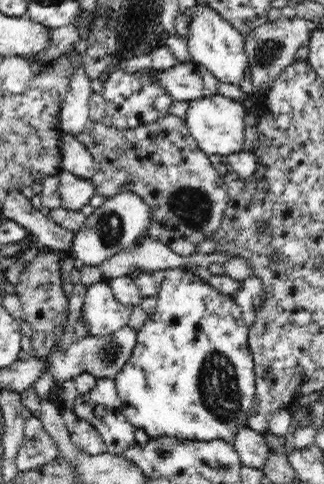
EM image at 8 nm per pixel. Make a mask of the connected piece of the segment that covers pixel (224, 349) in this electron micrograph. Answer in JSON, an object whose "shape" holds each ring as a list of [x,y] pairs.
{"shape":[[[171,268],[166,270],[165,281],[160,285],[156,293],[157,307],[153,314],[149,314],[145,325],[136,334],[136,342],[132,349],[132,354],[125,362],[123,369],[114,377],[118,398],[122,405],[122,415],[134,427],[144,431],[149,440],[157,437],[172,437],[183,441],[215,441],[220,439],[225,443],[233,445],[237,433],[248,425],[249,415],[252,409],[252,399],[254,398],[254,361],[252,353],[249,351],[248,334],[249,328],[243,322],[242,311],[233,296],[225,295],[219,290],[211,287],[211,284],[204,282],[197,275],[187,273],[184,268]]]}

